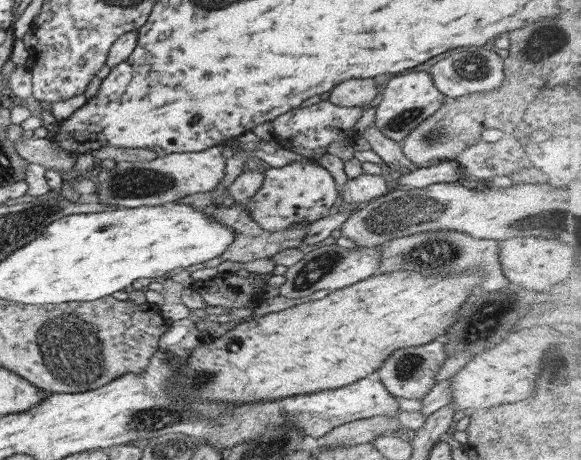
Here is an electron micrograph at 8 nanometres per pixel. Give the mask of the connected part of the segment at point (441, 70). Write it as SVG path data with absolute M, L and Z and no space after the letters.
M460 47L450 49L454 53L442 53L442 57L430 57L422 69L431 75L434 87L447 99L460 98L480 91L492 91L503 80L502 59L491 47Z

